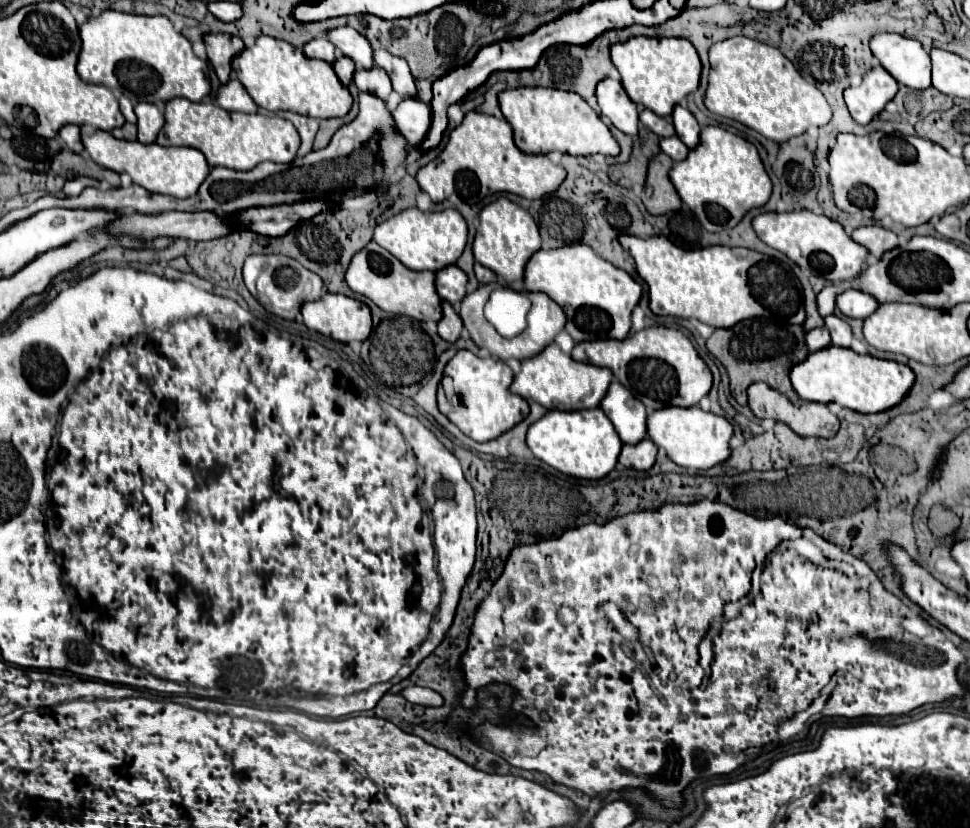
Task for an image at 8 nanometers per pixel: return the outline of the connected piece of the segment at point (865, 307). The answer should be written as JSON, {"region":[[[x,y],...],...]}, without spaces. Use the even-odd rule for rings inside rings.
{"region":[[[845,290],[835,298],[835,306],[841,310],[843,316],[849,318],[865,318],[867,314],[875,312],[879,306],[877,300],[871,300],[865,292],[855,292],[855,290]]]}

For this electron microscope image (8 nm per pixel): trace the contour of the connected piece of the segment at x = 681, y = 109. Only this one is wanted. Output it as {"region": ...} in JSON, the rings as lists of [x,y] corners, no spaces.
{"region":[[[677,104],[671,114],[671,120],[673,120],[677,136],[687,144],[687,148],[695,148],[699,144],[699,130],[701,130],[695,116],[685,106]]]}

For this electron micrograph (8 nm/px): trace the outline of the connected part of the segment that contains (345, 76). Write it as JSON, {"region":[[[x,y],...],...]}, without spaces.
{"region":[[[339,56],[335,60],[333,68],[335,68],[335,74],[339,76],[339,80],[343,82],[343,86],[349,86],[351,80],[353,80],[353,74],[355,74],[355,62],[347,60],[345,56]]]}

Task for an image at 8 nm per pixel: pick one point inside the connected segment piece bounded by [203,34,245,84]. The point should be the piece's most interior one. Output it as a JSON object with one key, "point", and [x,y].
{"point":[221,48]}

